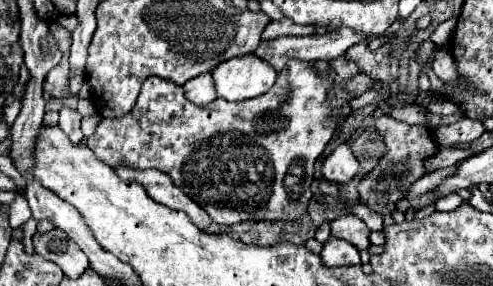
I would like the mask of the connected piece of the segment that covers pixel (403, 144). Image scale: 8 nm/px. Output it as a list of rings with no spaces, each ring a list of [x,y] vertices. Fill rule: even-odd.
[[[381,116],[375,126],[385,140],[387,152],[383,154],[379,164],[359,182],[359,194],[361,194],[363,204],[367,204],[371,210],[385,216],[395,208],[393,202],[403,198],[405,192],[409,190],[409,186],[425,174],[423,172],[423,156],[431,156],[431,152],[435,152],[437,144],[431,142],[431,134],[425,126],[409,126],[391,116]]]

